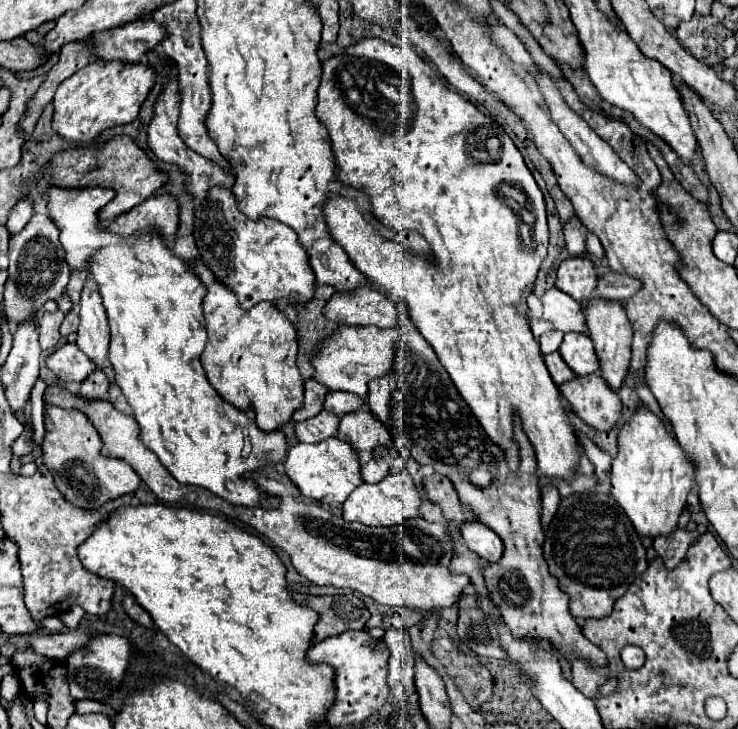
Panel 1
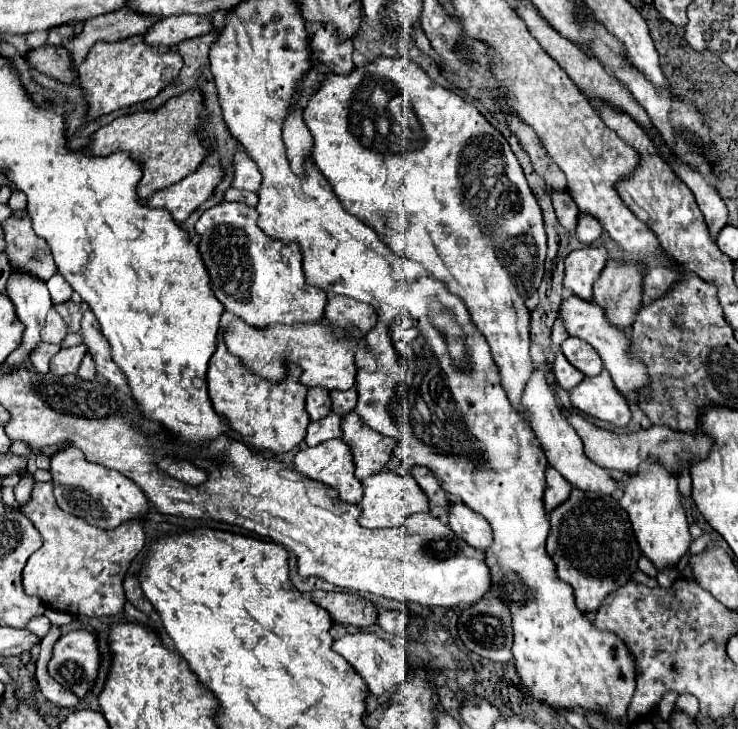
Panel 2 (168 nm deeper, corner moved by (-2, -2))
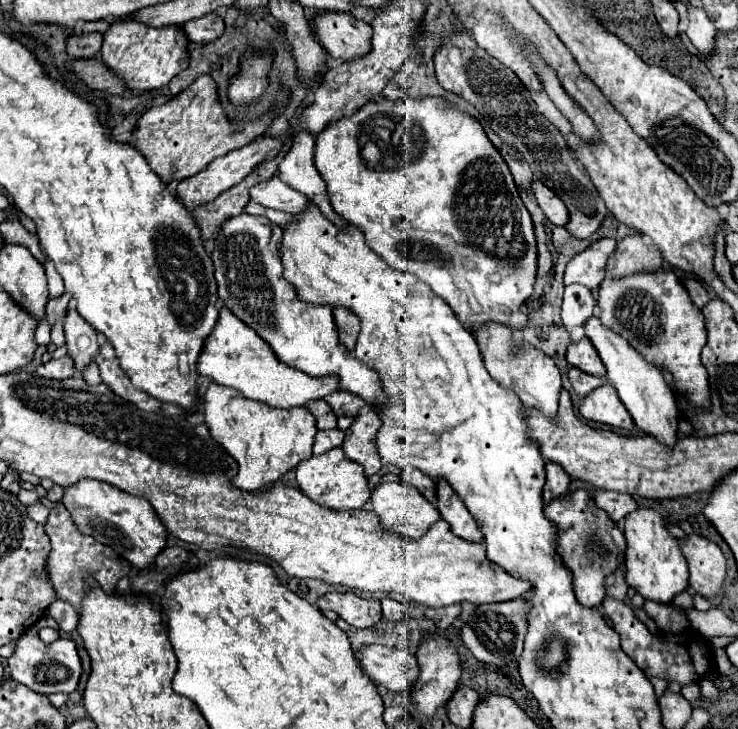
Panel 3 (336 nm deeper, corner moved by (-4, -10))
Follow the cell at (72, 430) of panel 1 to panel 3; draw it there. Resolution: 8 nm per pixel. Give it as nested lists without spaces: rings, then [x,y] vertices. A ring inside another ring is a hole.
[[[80,479],[70,487],[64,487],[64,507],[70,511],[78,531],[94,537],[98,543],[112,547],[118,555],[124,555],[136,569],[152,567],[154,557],[166,547],[166,527],[160,523],[156,511],[144,497],[132,497],[114,485],[96,479]]]

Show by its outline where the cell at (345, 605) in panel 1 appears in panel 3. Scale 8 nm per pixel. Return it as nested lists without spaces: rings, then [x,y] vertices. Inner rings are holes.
[[[328,593],[318,599],[318,607],[322,611],[338,613],[346,623],[354,627],[374,627],[380,617],[380,601],[362,599],[352,593]]]

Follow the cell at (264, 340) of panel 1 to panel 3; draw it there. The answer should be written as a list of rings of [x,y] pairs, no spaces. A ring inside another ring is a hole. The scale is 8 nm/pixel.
[[[210,383],[204,393],[204,415],[212,437],[238,461],[240,471],[232,483],[244,491],[260,491],[280,479],[286,471],[312,455],[316,419],[306,407],[278,409],[260,401],[246,399],[236,389]]]

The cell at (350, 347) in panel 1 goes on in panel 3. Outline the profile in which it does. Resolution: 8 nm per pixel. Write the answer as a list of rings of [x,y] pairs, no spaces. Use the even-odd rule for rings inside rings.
[[[226,307],[220,309],[220,319],[216,323],[216,329],[208,337],[208,343],[204,345],[198,371],[200,375],[206,375],[220,385],[234,387],[248,399],[256,399],[256,401],[268,403],[272,407],[282,407],[282,409],[302,407],[308,401],[324,397],[318,393],[330,395],[340,389],[338,375],[312,377],[296,367],[282,363],[274,355],[274,351],[268,347],[268,343],[264,343],[264,339],[260,339],[256,331],[252,331],[246,323],[236,319],[236,315],[232,315],[232,311],[228,311]]]

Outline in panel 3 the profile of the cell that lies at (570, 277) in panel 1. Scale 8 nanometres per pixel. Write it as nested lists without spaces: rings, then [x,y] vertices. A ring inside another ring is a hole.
[[[600,239],[592,243],[586,251],[572,257],[564,273],[564,285],[580,283],[580,285],[586,285],[590,291],[598,291],[600,283],[606,277],[604,275],[606,261],[614,249],[616,249],[616,241]]]

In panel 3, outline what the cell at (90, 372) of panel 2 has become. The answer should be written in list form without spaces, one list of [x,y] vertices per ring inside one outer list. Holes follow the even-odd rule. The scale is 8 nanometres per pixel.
[[[72,303],[68,307],[66,319],[64,319],[64,331],[66,331],[68,355],[74,359],[76,375],[80,377],[84,373],[84,369],[92,363],[94,353],[98,353],[96,329],[80,317],[80,313],[76,311],[76,307]]]

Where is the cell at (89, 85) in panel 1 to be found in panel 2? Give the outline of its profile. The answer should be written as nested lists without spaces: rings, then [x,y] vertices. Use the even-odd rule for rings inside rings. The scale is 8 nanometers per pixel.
[[[144,35],[126,37],[114,43],[98,41],[78,67],[78,85],[88,95],[90,103],[88,121],[94,121],[120,107],[130,107],[156,97],[166,85],[176,81],[180,69],[182,57],[176,51],[148,45]]]

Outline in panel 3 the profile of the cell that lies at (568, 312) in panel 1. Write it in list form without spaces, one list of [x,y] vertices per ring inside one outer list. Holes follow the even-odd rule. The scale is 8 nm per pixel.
[[[590,317],[584,321],[586,337],[592,341],[594,349],[598,351],[602,363],[606,365],[606,377],[610,385],[618,391],[620,401],[632,415],[636,427],[644,431],[646,435],[656,435],[662,443],[674,443],[676,441],[676,401],[672,391],[668,391],[668,385],[664,383],[664,377],[660,375],[660,369],[644,359],[640,351],[636,351],[624,337],[602,325],[598,317]]]

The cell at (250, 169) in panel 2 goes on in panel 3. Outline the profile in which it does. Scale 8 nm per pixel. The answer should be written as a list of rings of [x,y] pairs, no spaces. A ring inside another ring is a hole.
[[[274,175],[268,181],[260,181],[250,189],[250,199],[272,209],[280,209],[286,213],[300,213],[306,207],[306,197],[288,187]]]

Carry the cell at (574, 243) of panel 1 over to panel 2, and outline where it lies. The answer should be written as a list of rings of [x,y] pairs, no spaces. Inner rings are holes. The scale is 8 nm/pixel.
[[[550,191],[552,197],[552,205],[556,211],[556,217],[560,221],[560,225],[568,231],[574,233],[576,221],[578,221],[578,205],[574,203],[574,199],[570,199],[568,191]]]

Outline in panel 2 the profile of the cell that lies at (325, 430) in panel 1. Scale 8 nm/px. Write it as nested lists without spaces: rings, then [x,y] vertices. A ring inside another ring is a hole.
[[[330,413],[326,419],[320,419],[320,421],[312,421],[310,427],[308,427],[308,435],[306,435],[306,445],[314,447],[314,445],[320,445],[324,441],[330,441],[334,437],[340,437],[342,431],[340,431],[340,417],[336,413]]]

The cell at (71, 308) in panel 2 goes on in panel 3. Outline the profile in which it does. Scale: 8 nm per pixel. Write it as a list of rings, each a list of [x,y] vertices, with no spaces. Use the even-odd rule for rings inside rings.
[[[64,293],[62,297],[50,299],[50,301],[48,301],[48,307],[46,307],[46,319],[48,319],[50,327],[52,327],[58,319],[64,319],[64,315],[66,315],[66,311],[68,311],[70,299],[72,299],[72,295],[70,295],[70,293]]]

